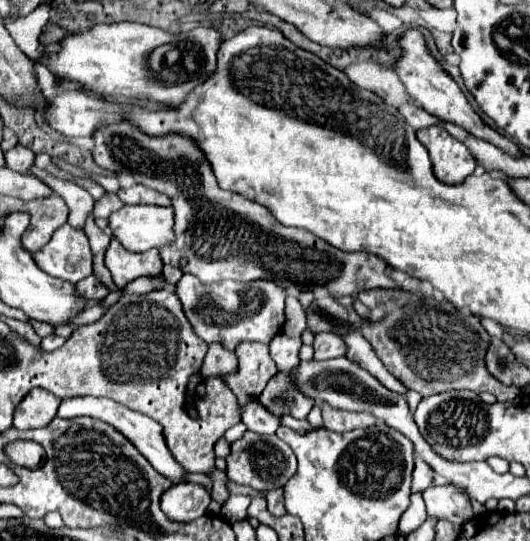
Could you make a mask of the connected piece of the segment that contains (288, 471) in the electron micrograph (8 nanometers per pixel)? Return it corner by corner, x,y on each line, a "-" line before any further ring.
245,432
241,440
231,444
231,454
227,456
227,478
237,484
247,484
263,492
285,486
285,482
295,474
295,470
297,470
297,460
293,450
277,436
261,436

